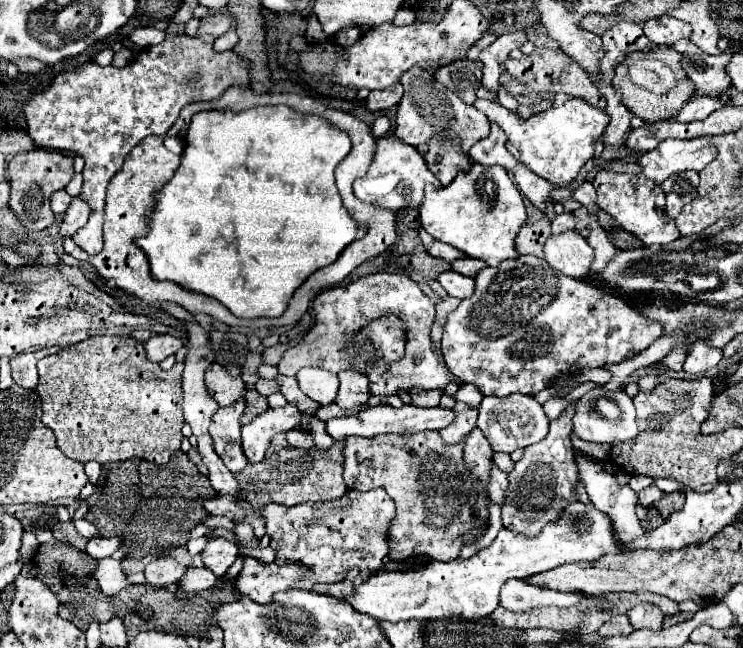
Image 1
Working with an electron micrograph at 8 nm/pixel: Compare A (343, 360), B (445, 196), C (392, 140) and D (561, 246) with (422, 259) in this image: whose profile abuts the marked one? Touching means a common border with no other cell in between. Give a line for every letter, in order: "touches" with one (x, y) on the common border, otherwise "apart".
A: touches (387, 272)
B: touches (419, 218)
C: touches (407, 208)
D: apart

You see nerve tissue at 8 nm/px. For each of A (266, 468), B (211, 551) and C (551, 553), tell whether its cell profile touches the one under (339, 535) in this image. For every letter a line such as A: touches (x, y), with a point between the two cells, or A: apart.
A: touches (294, 505)
B: apart
C: touches (368, 575)

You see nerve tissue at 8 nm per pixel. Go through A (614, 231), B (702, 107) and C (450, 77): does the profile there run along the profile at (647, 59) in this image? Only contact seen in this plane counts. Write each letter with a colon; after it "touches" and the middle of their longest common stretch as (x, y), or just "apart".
A: apart
B: touches (683, 106)
C: apart

